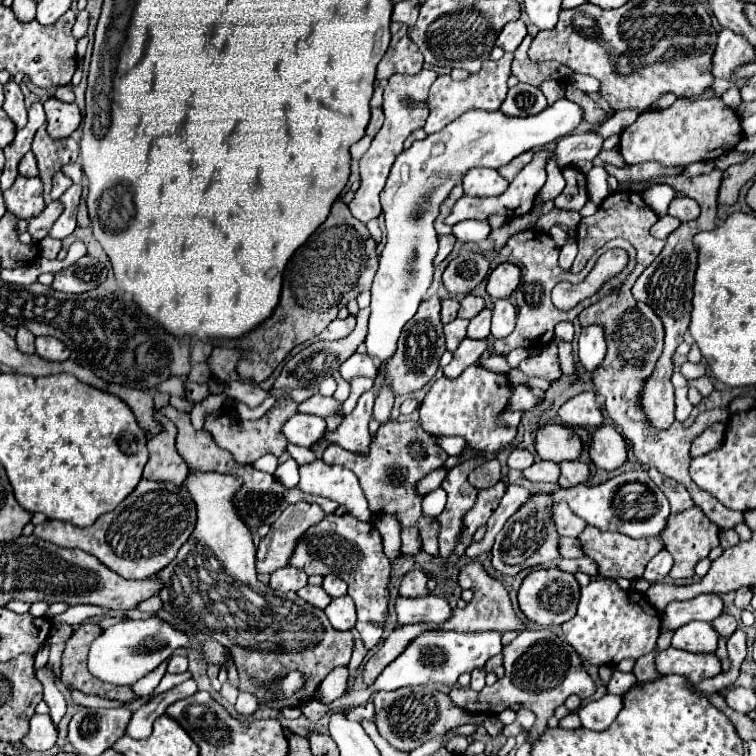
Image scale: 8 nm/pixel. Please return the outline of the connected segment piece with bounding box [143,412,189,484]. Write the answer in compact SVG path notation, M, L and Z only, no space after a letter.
M155 412L155 418L165 426L165 430L157 436L147 436L149 446L149 462L145 464L143 478L149 480L171 480L177 484L183 484L189 468L185 460L175 450L175 436L177 428L171 426L171 420L163 418L159 412Z

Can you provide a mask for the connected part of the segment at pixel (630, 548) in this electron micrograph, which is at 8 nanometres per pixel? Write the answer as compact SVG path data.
M585 526L585 530L577 536L577 540L581 542L581 550L585 552L585 556L589 556L597 566L599 566L599 576L601 578L627 578L627 580L639 580L645 572L647 562L665 548L665 544L661 542L661 538L629 538L625 534L619 532L603 532L597 530L593 526Z

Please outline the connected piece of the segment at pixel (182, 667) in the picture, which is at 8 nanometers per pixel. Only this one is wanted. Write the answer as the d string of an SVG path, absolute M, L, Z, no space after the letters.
M171 656L167 662L167 673L179 674L187 670L187 658L185 656Z

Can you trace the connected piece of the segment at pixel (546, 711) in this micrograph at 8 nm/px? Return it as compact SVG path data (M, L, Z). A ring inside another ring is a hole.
M551 630L521 632L509 646L503 648L503 668L505 668L503 678L499 678L493 686L485 686L481 692L475 692L471 688L459 688L459 686L449 688L449 686L439 686L439 684L437 684L437 690L447 694L457 708L471 710L473 714L497 716L505 708L533 710L537 716L533 728L529 730L529 736L533 742L545 732L547 720L553 716L553 712L561 704L565 704L565 700L571 694L577 694L579 698L585 700L593 696L597 690L593 678L583 668L581 656Z

